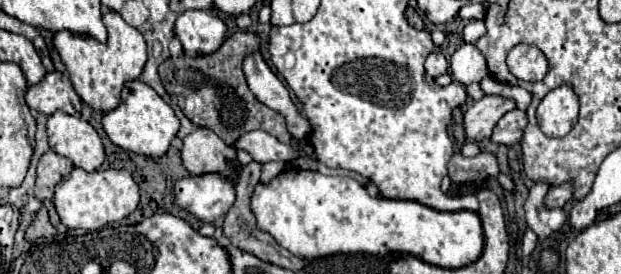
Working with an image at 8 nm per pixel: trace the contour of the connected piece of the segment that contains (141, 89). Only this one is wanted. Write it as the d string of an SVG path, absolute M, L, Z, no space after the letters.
M136 79L124 83L120 105L102 115L102 127L114 145L148 157L162 157L168 151L172 137L178 133L180 121L172 107L152 87Z

